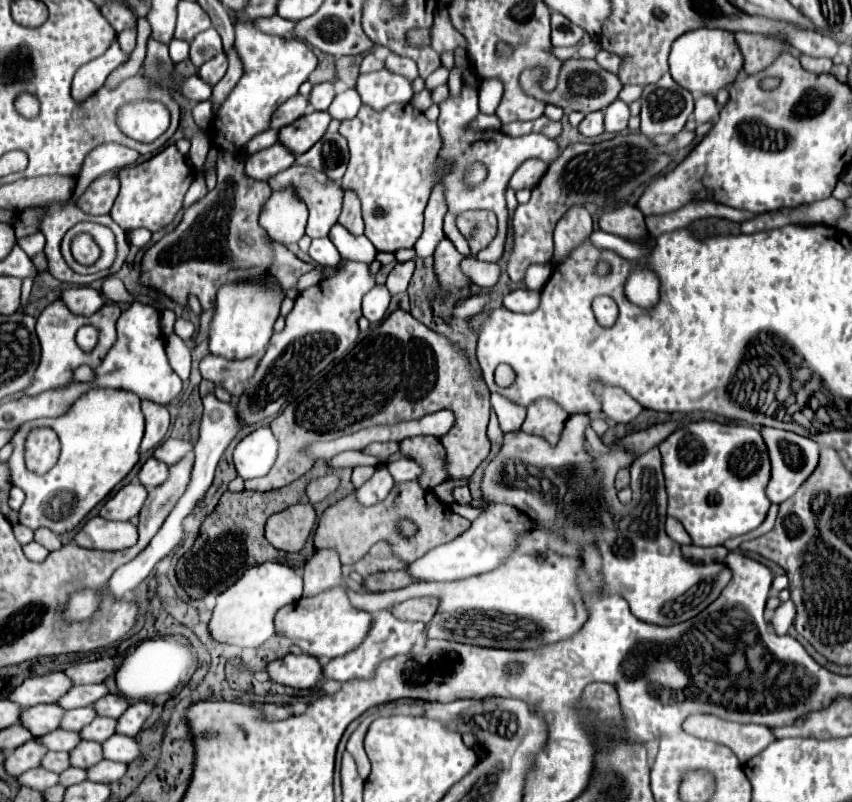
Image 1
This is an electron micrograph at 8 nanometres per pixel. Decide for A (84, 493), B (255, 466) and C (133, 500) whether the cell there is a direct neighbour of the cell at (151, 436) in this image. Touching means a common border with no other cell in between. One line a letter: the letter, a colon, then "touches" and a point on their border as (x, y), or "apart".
A: touches (144, 426)
B: apart
C: apart

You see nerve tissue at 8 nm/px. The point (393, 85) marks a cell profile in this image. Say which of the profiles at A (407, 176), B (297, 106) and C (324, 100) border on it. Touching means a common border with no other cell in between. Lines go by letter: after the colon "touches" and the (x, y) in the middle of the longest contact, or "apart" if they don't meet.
A: touches (386, 105)
B: apart
C: apart

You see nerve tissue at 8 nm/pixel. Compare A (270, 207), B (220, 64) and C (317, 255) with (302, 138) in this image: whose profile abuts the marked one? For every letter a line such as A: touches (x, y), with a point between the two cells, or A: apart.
A: apart
B: apart
C: apart

